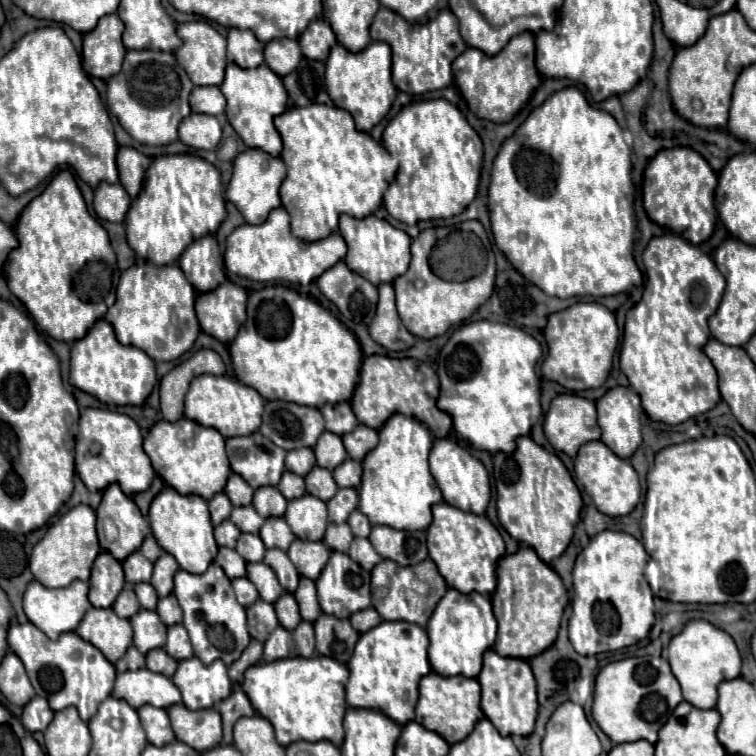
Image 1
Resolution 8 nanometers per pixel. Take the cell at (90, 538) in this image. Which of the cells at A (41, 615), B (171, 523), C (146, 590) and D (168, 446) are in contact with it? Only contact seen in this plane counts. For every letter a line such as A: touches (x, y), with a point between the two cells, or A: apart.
A: touches (59, 587)
B: apart
C: apart
D: apart

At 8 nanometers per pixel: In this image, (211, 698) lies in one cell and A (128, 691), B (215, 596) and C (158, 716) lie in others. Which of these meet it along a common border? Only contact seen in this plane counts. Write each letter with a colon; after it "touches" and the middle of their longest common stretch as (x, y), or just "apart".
A: touches (177, 688)
B: touches (212, 662)
C: apart

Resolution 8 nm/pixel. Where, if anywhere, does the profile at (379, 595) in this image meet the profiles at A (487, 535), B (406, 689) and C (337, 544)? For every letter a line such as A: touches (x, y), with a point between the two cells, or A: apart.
A: touches (438, 570)
B: touches (404, 621)
C: apart

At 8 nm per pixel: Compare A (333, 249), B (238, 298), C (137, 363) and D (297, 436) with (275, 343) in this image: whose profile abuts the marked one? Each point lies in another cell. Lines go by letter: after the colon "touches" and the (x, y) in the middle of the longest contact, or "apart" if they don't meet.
A: touches (279, 282)
B: touches (244, 320)
C: apart
D: touches (293, 402)

